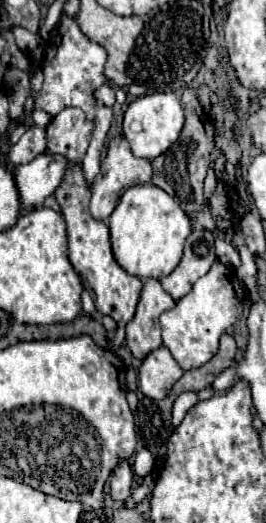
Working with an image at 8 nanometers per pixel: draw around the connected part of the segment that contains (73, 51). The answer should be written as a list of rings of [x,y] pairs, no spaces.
[[[61,16],[61,24],[55,32],[55,36],[49,40],[49,48],[45,50],[45,62],[43,62],[43,74],[45,74],[45,82],[43,82],[43,90],[41,96],[35,100],[35,108],[45,110],[49,116],[59,114],[63,108],[67,106],[79,106],[81,110],[85,110],[87,118],[95,124],[93,130],[93,140],[89,144],[87,156],[83,160],[83,170],[85,170],[85,178],[91,184],[93,178],[99,174],[99,160],[101,160],[101,150],[105,144],[105,136],[113,118],[113,110],[107,106],[99,106],[95,100],[95,88],[99,88],[101,84],[105,84],[105,76],[103,76],[103,66],[107,62],[107,52],[91,42],[77,26],[75,18],[69,16]]]

